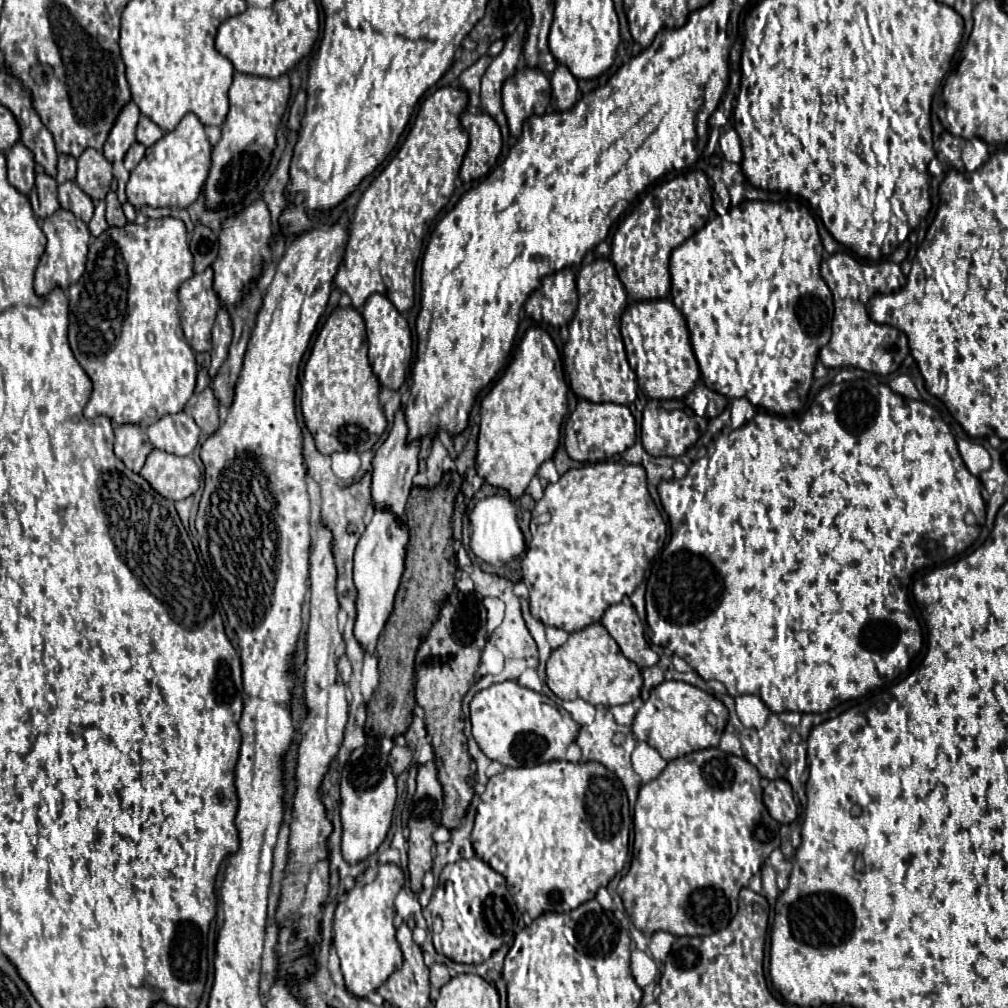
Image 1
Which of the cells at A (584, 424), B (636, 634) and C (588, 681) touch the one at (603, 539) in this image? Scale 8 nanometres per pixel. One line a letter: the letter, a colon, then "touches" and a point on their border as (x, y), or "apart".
A: touches (598, 461)
B: touches (610, 606)
C: touches (584, 626)

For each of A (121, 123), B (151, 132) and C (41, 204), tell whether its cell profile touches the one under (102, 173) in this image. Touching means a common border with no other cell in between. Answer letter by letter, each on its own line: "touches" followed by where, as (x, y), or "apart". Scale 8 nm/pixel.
A: touches (107, 158)
B: apart
C: apart

